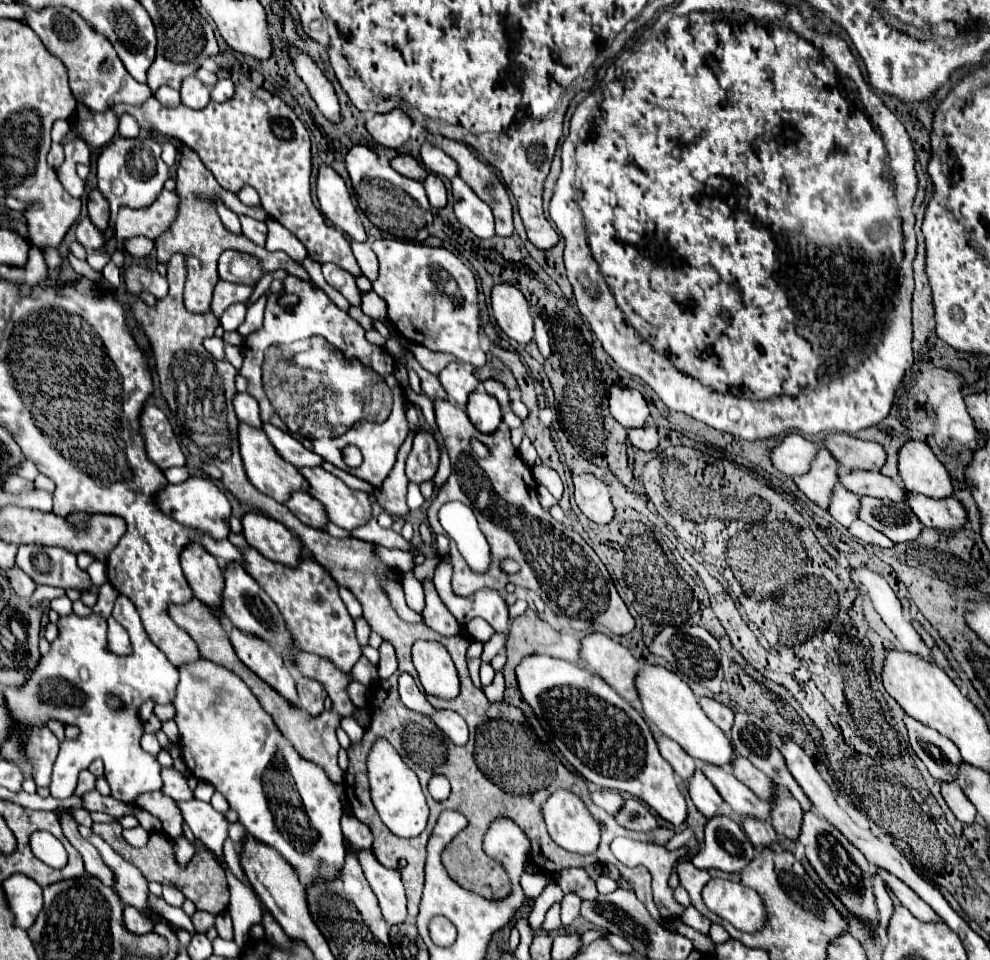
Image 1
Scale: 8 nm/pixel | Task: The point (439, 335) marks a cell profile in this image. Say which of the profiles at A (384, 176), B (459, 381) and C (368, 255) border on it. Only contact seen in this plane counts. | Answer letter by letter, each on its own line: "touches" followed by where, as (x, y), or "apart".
A: touches (409, 239)
B: touches (463, 364)
C: touches (377, 260)

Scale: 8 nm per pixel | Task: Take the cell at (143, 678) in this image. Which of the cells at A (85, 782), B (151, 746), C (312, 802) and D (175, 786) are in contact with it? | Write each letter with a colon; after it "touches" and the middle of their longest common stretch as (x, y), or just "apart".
A: touches (77, 779)
B: touches (143, 748)
C: touches (176, 686)
D: touches (161, 778)

